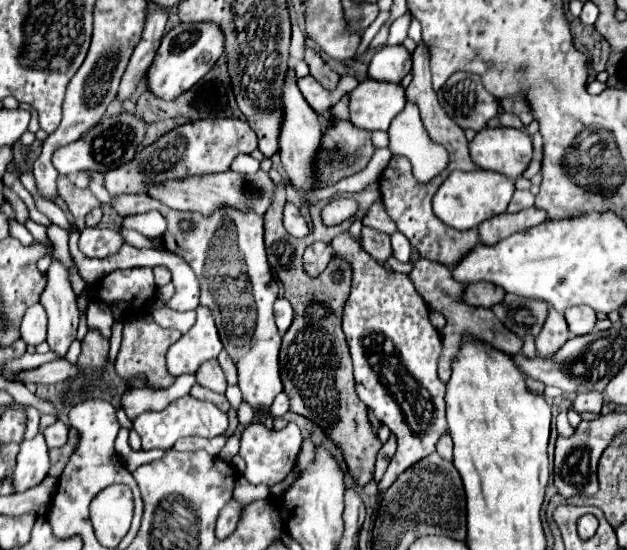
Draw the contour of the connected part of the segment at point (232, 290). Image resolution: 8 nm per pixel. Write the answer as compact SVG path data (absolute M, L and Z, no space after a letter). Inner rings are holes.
M91 174L93 182L89 190L99 198L101 203L110 204L120 216L142 214L149 210L159 210L167 220L165 238L161 238L163 248L179 254L187 260L187 264L195 270L201 282L201 304L213 304L215 322L219 328L221 342L237 366L239 372L239 390L243 400L255 410L261 412L269 408L275 396L283 390L279 378L279 346L281 334L275 326L273 318L273 302L279 294L279 284L275 276L271 276L269 262L265 258L263 246L263 216L255 212L237 212L237 208L221 208L221 212L213 212L213 216L197 216L197 212L177 212L165 208L157 200L151 200L143 192L120 194L112 198L103 188L103 176ZM181 220L193 220L195 230L183 232L179 228ZM253 248L257 256L257 264L253 264Z

